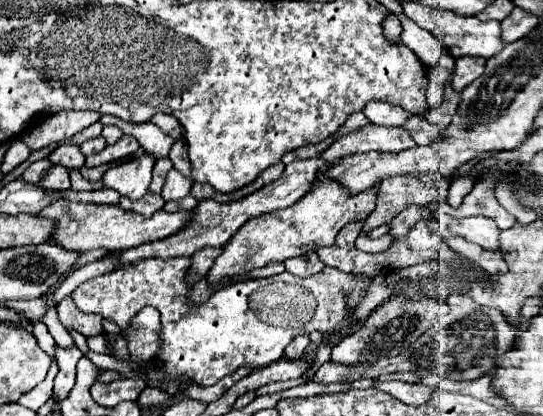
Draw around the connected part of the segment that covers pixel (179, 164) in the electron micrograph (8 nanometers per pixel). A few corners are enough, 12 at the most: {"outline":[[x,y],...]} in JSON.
{"outline":[[178,139],[172,145],[168,159],[174,163],[180,173],[190,177],[184,139]]}

